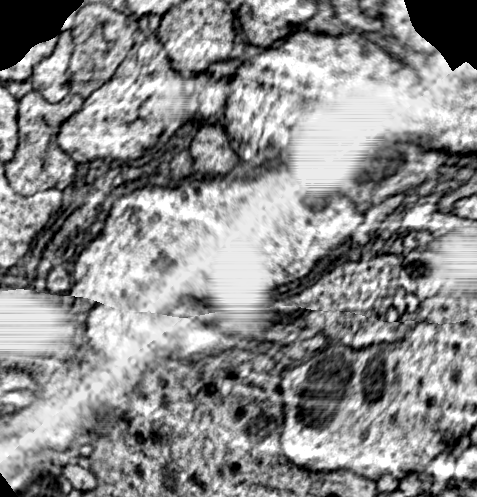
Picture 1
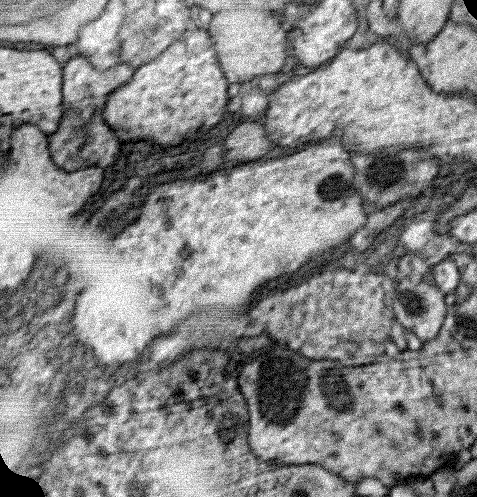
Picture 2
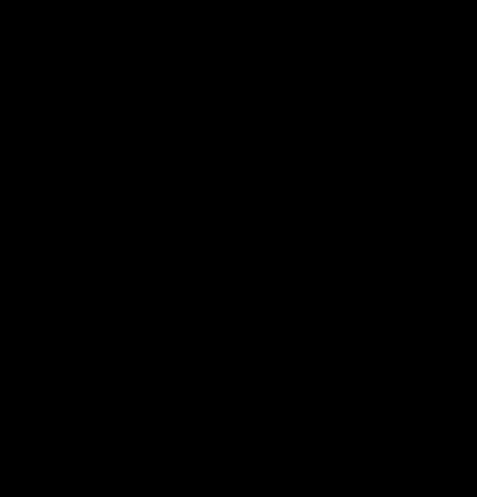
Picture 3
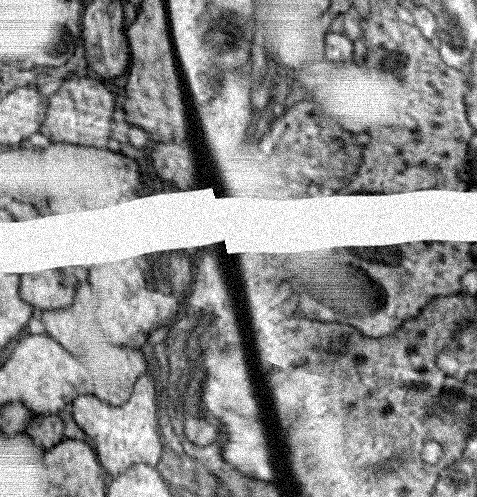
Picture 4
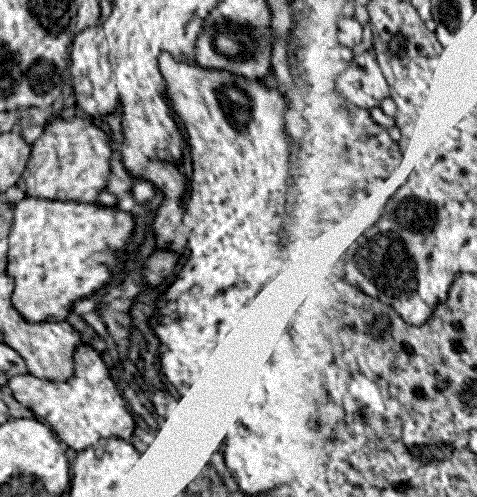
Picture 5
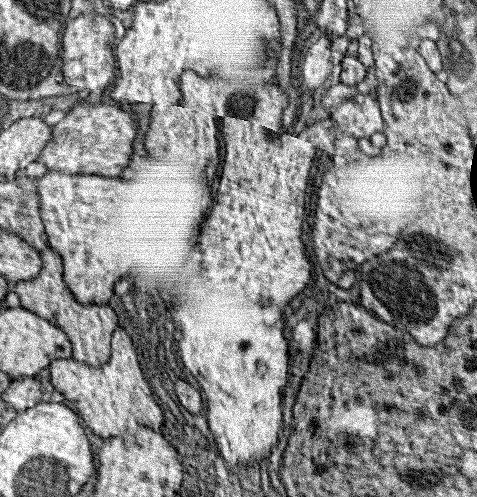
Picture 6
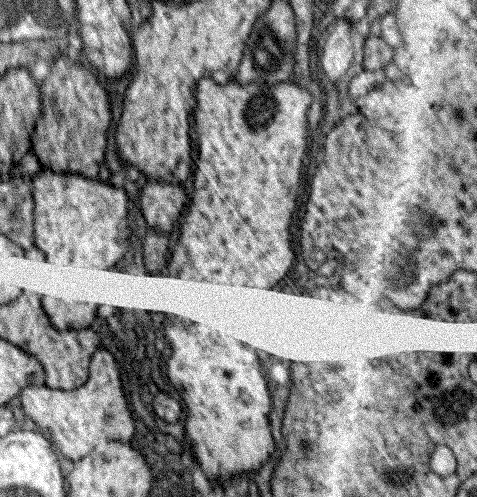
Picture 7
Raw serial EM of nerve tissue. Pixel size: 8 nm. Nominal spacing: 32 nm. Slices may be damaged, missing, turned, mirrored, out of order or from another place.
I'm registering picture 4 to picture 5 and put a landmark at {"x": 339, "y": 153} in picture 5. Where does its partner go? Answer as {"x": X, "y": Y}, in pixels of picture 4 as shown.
{"x": 301, "y": 150}

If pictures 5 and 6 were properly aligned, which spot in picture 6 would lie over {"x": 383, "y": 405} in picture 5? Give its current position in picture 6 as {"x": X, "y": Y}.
{"x": 377, "y": 430}

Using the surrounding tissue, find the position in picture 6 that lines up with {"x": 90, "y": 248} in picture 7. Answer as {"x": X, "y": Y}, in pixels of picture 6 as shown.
{"x": 106, "y": 250}

